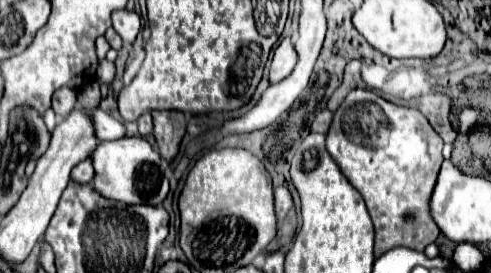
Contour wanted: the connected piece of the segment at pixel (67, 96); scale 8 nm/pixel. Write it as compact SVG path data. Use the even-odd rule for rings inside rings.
M59 88L55 94L53 94L53 110L57 114L57 118L65 118L71 114L71 110L77 106L77 100L75 100L75 90L73 88Z

